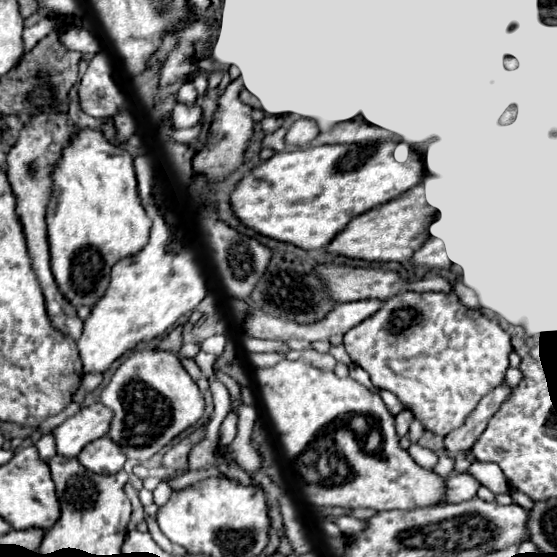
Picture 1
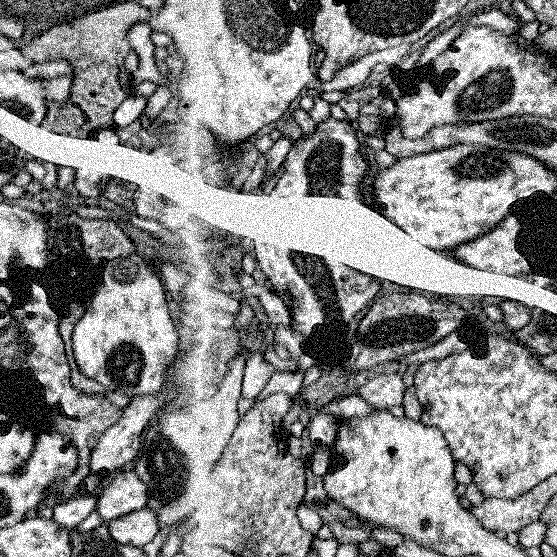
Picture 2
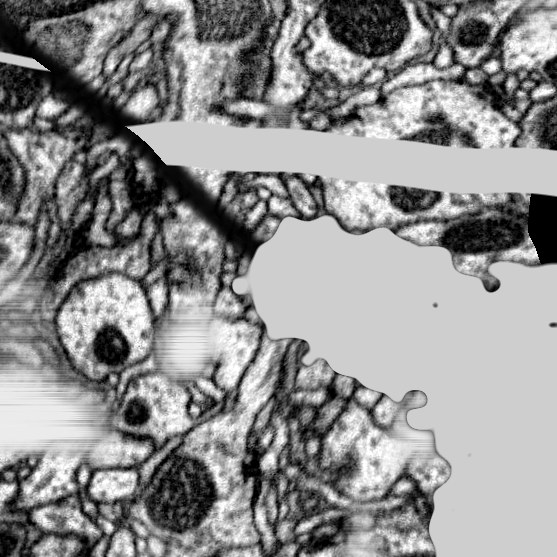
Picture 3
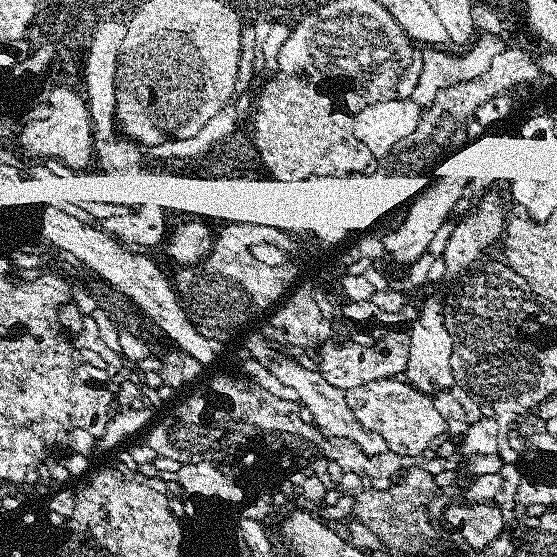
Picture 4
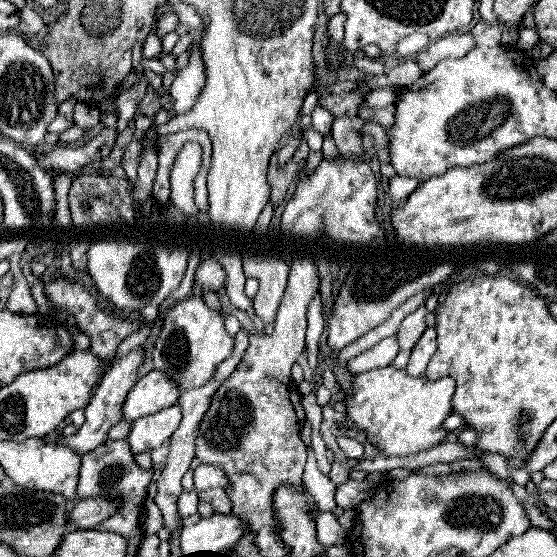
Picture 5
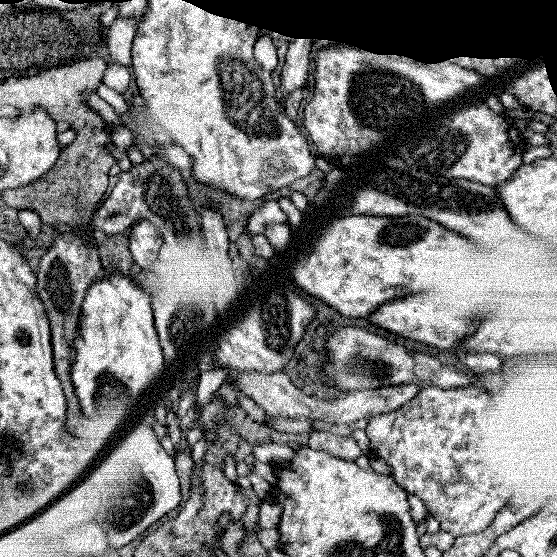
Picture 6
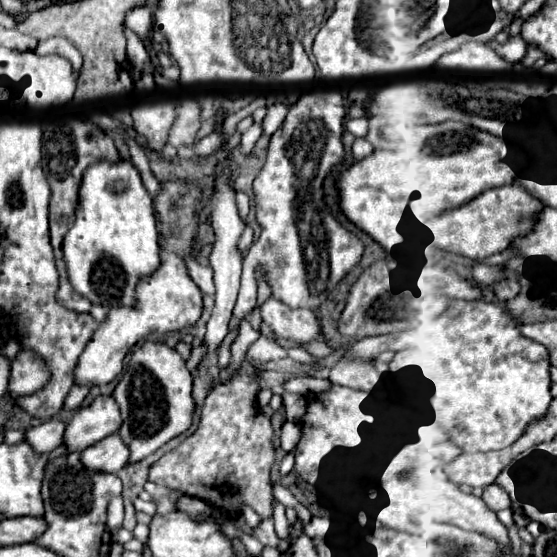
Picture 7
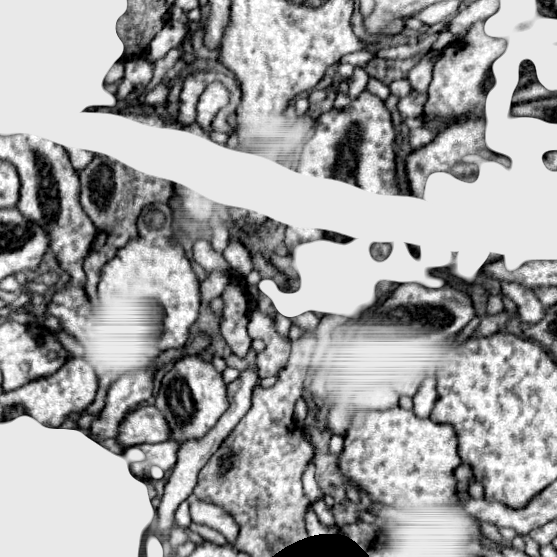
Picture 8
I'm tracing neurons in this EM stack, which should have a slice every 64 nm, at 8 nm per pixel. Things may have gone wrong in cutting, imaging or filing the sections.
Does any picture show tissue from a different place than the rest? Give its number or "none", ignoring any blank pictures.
4

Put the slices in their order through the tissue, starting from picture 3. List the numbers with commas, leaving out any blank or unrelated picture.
3, 5, 8, 2, 7, 6, 1

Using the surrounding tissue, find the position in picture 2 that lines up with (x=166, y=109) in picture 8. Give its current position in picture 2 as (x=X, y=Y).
(x=124, y=208)

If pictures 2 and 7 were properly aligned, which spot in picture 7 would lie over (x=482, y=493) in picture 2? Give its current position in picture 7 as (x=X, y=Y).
(x=452, y=451)

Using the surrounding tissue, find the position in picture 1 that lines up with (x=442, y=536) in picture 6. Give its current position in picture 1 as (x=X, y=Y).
(x=424, y=437)

